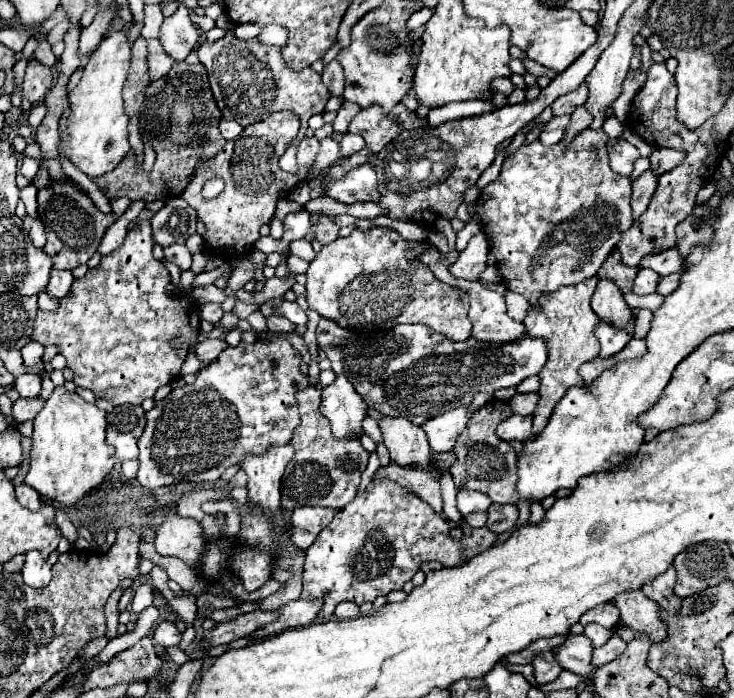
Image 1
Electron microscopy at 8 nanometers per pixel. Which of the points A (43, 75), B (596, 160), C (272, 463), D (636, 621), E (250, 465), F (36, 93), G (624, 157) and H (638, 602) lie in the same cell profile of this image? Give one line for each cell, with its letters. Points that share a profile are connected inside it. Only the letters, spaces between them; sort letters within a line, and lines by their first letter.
A F
B
C E
D H
G

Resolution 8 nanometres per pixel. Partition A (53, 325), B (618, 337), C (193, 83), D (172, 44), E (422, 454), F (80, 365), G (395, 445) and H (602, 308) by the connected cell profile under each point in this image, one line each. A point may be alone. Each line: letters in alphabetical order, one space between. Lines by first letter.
A F
B
C
D
E G
H

